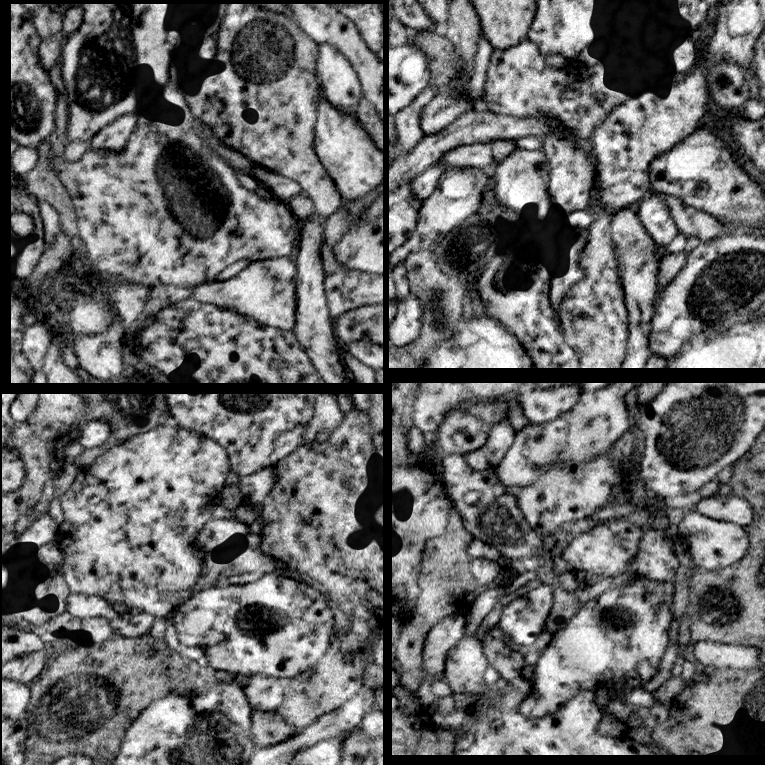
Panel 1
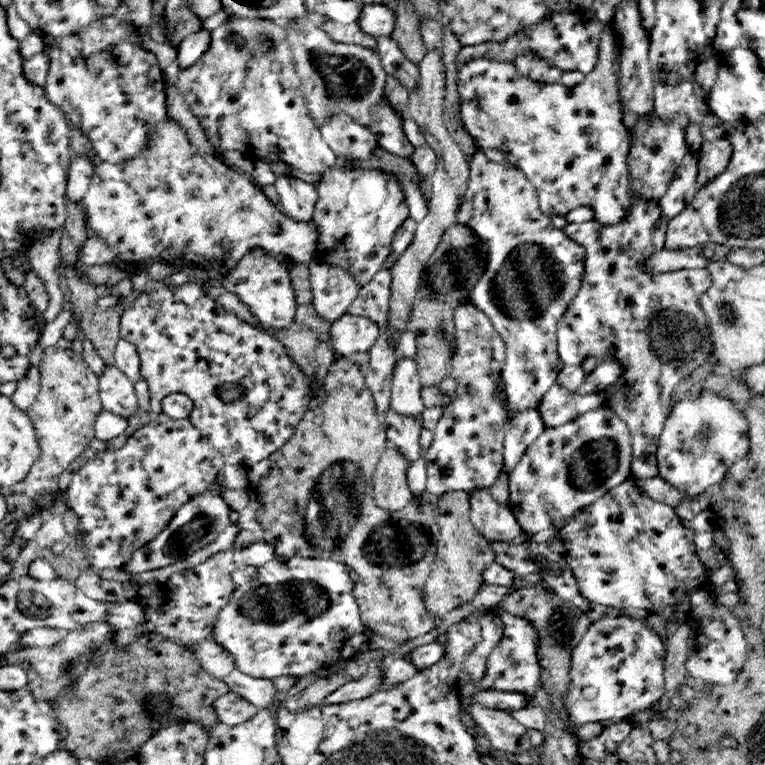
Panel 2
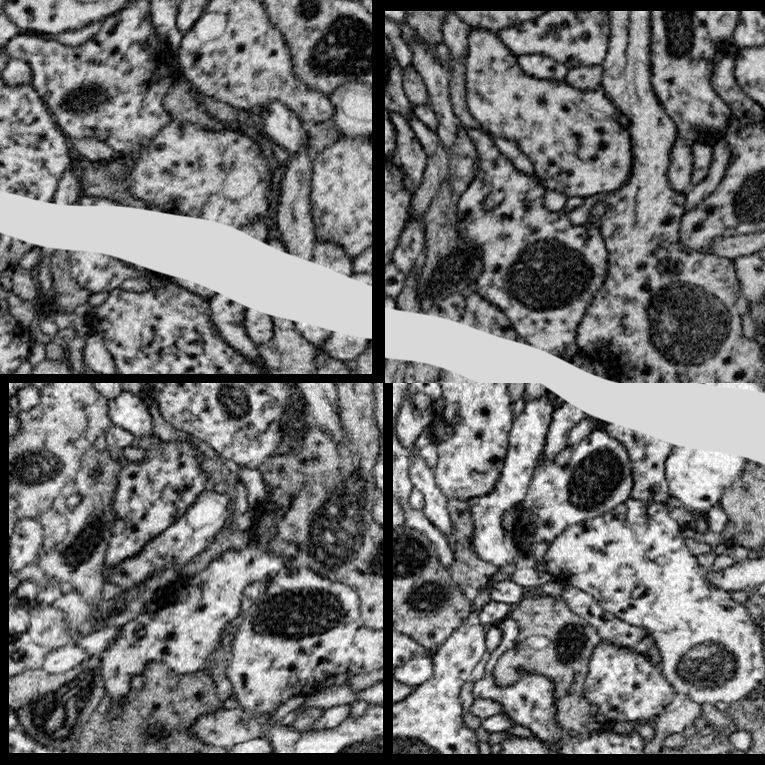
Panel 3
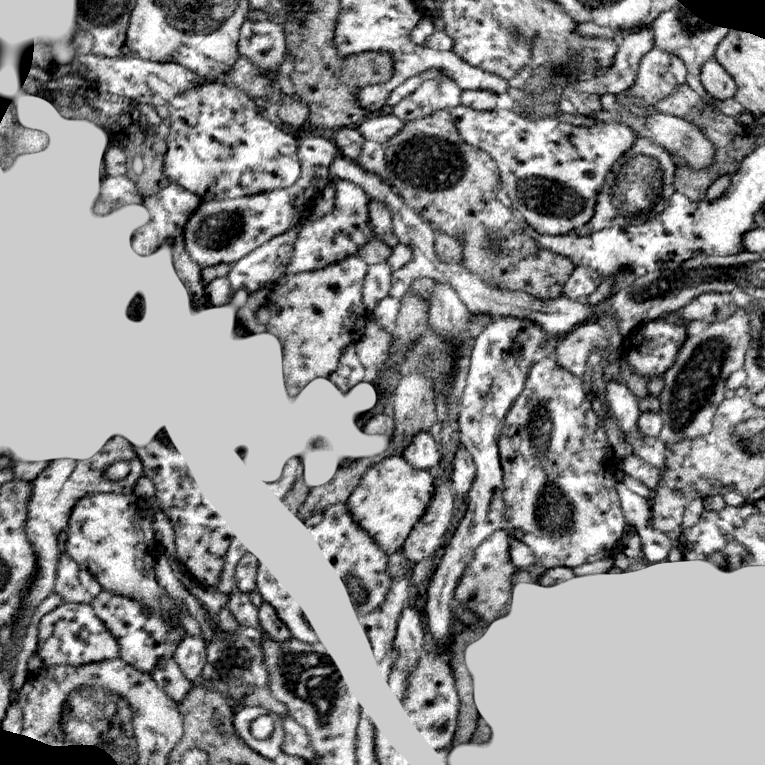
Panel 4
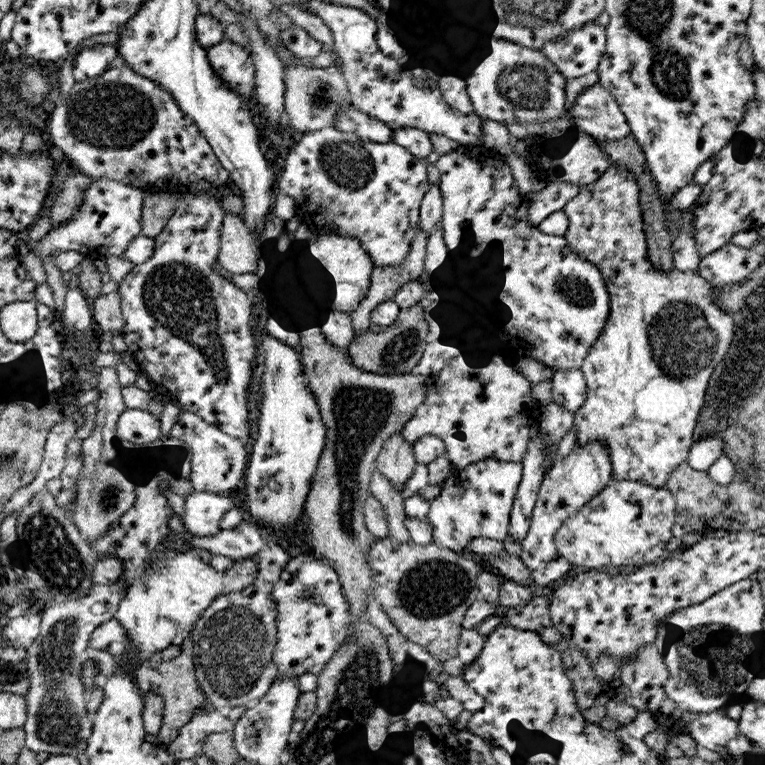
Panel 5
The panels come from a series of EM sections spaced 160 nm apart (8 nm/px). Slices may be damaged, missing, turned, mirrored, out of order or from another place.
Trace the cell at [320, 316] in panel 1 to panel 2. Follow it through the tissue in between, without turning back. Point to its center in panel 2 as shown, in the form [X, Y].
[298, 197]

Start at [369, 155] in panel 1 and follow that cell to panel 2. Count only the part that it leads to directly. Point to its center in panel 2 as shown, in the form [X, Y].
[357, 213]

